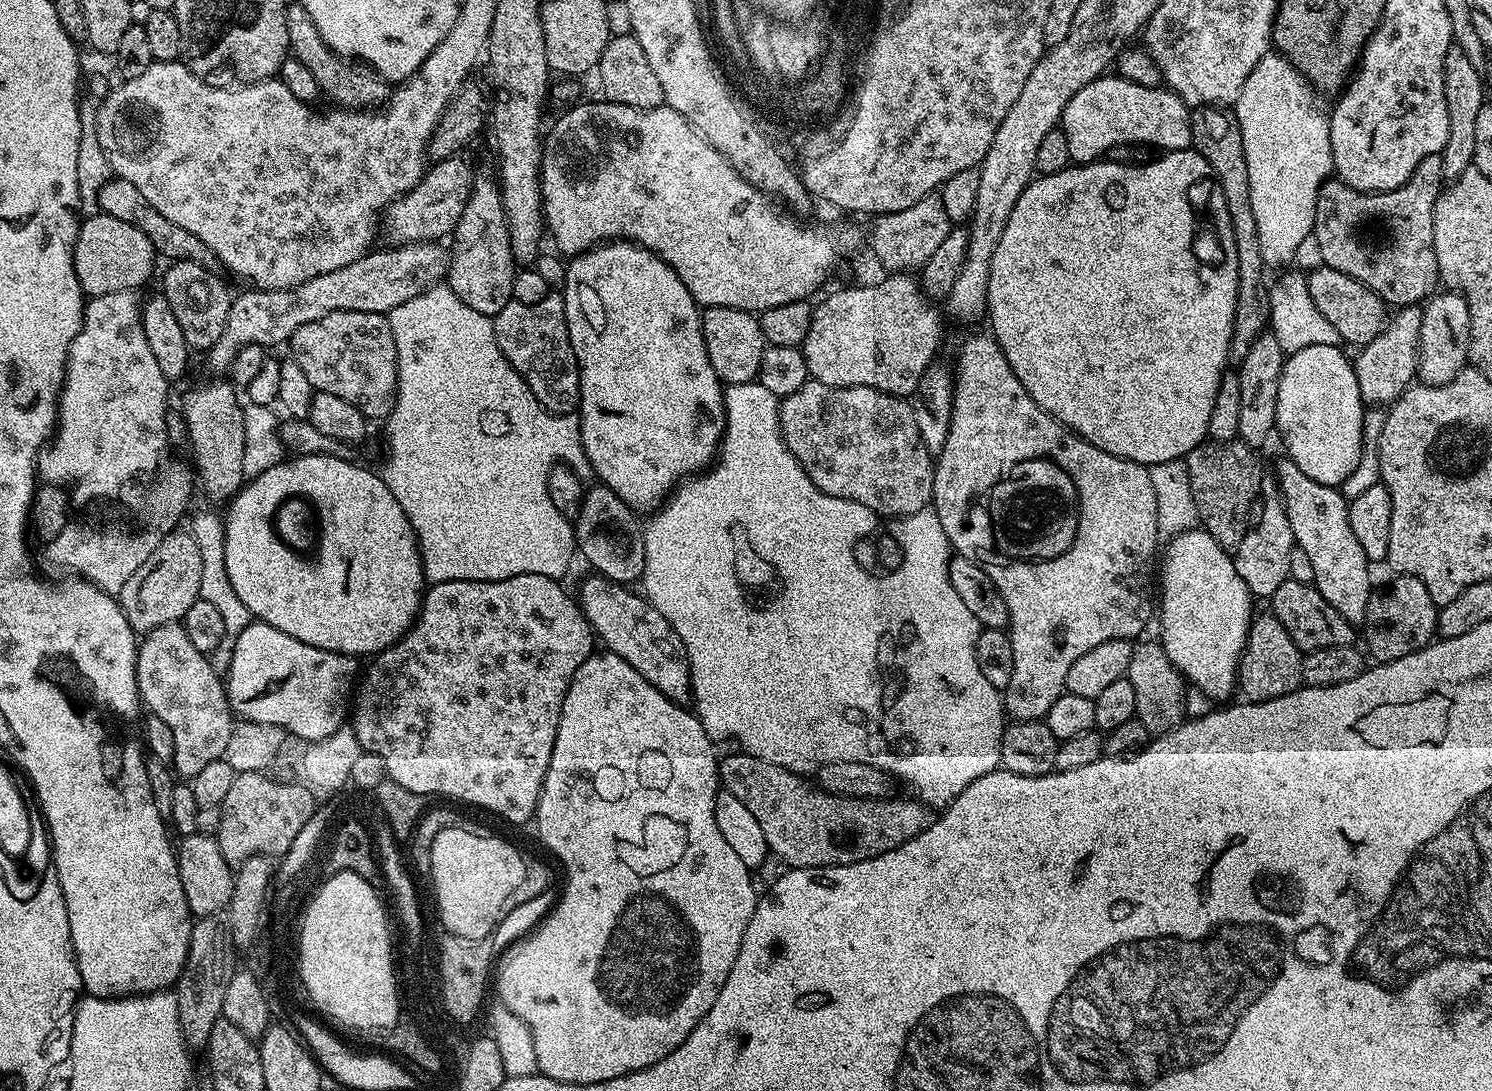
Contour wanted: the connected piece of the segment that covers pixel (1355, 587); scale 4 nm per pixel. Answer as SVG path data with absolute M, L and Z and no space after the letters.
M1281 458L1276 464L1274 479L1280 489L1280 497L1286 506L1286 518L1290 518L1290 530L1294 530L1296 547L1306 550L1314 566L1312 583L1317 590L1346 618L1346 622L1363 625L1364 615L1374 591L1370 561L1362 550L1354 530L1350 530L1349 501L1339 487L1314 482L1314 478L1302 474L1294 461Z

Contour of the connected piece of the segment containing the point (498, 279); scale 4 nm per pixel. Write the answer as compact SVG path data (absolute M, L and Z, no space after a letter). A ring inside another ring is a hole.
M477 179L473 183L472 195L462 210L462 218L458 218L452 242L446 287L454 290L466 306L478 310L478 314L495 318L513 300L514 278L518 271L518 263L511 252L503 200L495 179Z

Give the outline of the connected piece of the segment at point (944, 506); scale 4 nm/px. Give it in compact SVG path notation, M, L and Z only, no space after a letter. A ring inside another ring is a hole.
M991 335L968 336L964 340L964 353L960 356L960 361L954 367L955 388L953 390L953 412L950 418L949 436L945 440L945 445L939 455L935 457L932 473L934 482L932 483L932 504L938 522L942 522L942 530L946 530L948 543L952 545L952 551L957 556L970 558L972 563L987 566L988 577L994 582L996 589L1002 594L1002 602L1008 611L1008 627L1006 629L1010 642L1014 646L1014 674L1010 678L1008 685L1002 689L1004 697L1004 711L1013 721L1017 720L1044 720L1048 715L1050 706L1058 702L1058 698L1064 695L1066 689L1066 673L1070 671L1070 666L1086 654L1086 650L1094 650L1094 646L1102 646L1102 642L1111 640L1131 640L1135 641L1141 635L1140 631L1148 624L1148 619L1154 616L1154 573L1158 568L1158 548L1156 552L1156 540L1160 536L1158 530L1158 498L1154 498L1154 485L1150 483L1148 468L1143 464L1127 460L1121 456L1110 454L1098 446L1094 446L1089 440L1081 440L1079 436L1070 428L1064 427L1060 421L1056 420L1042 406L1030 398L1028 391L1018 382L1010 362L1006 362L1006 354L1002 354L1000 344ZM1057 452L1060 468L1073 480L1073 484L1082 498L1082 510L1077 518L1078 538L1070 550L1066 550L1061 556L1054 557L1052 560L1037 560L1035 562L1004 562L1008 564L991 564L994 552L993 525L992 517L989 513L979 508L975 500L982 497L992 489L999 476L1004 474L1013 464L1021 463L1023 460L1036 460L1040 457L1052 458Z

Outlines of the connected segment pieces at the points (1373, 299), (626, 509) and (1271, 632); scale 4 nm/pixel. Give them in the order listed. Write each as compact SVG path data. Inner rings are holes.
M1319 266L1307 273L1310 296L1322 310L1322 318L1338 330L1341 341L1356 342L1361 346L1369 344L1384 329L1390 315L1389 305L1370 286L1350 278L1350 274L1342 274L1342 270L1334 270L1327 266Z
M593 483L593 488L589 487L585 491L584 499L580 502L580 513L576 515L574 527L576 527L576 544L580 547L580 552L584 555L584 560L589 564L593 573L604 576L608 580L613 580L615 584L632 586L643 577L646 566L646 554L644 553L644 530L637 513L632 511L630 505L622 502L605 484Z
M1271 614L1257 615L1252 621L1244 652L1240 656L1240 671L1238 673L1238 688L1245 701L1257 704L1270 698L1282 698L1296 691L1304 684L1302 678L1302 662L1304 656L1300 648L1294 646L1294 638L1286 634L1286 626L1278 622Z

